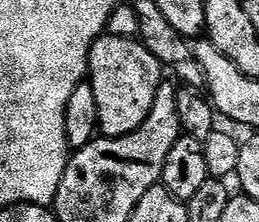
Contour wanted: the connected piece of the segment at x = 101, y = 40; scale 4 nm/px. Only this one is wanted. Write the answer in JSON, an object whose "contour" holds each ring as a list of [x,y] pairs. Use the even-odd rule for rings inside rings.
{"contour":[[[104,33],[91,46],[87,69],[93,97],[97,97],[99,131],[109,139],[125,137],[133,133],[133,129],[137,129],[145,121],[145,117],[149,117],[149,109],[153,109],[157,89],[165,79],[165,68],[157,61],[157,57],[153,57],[153,53],[149,53],[149,49],[138,38],[126,39]]]}

